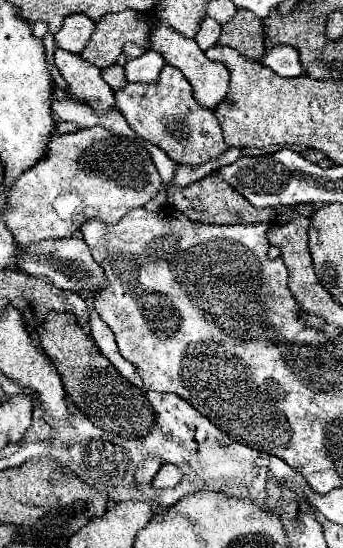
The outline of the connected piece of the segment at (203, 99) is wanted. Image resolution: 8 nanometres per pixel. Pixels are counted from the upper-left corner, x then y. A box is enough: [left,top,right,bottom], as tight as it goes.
[151,24,229,108]

